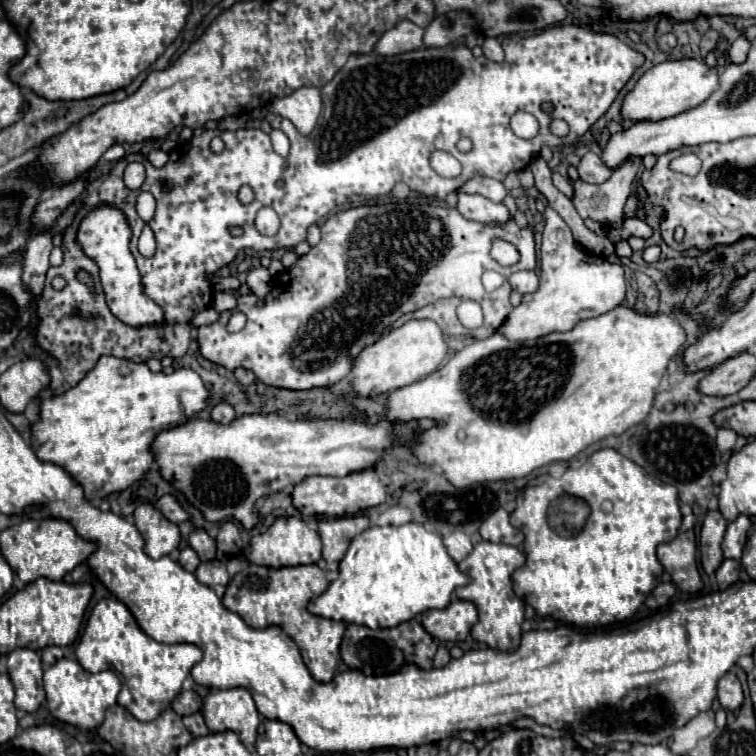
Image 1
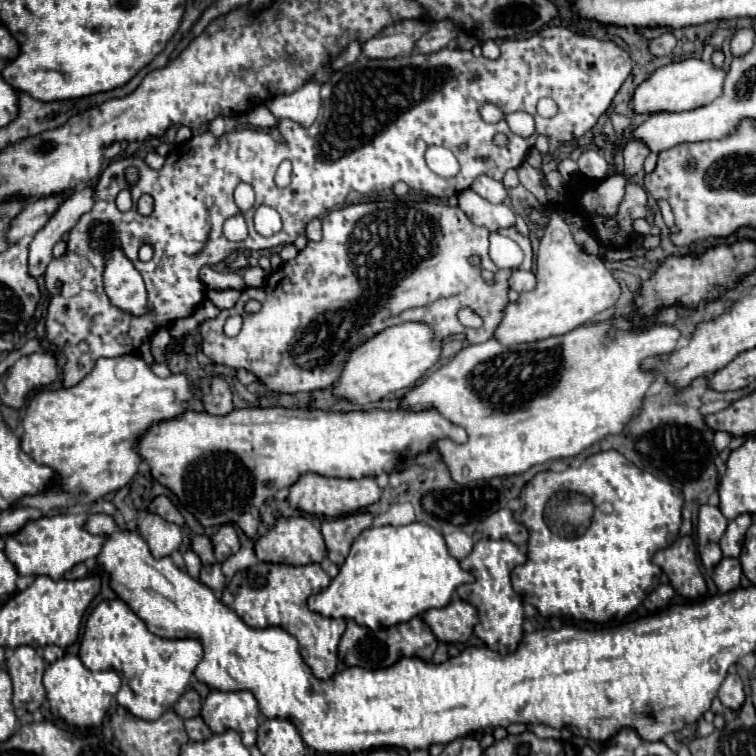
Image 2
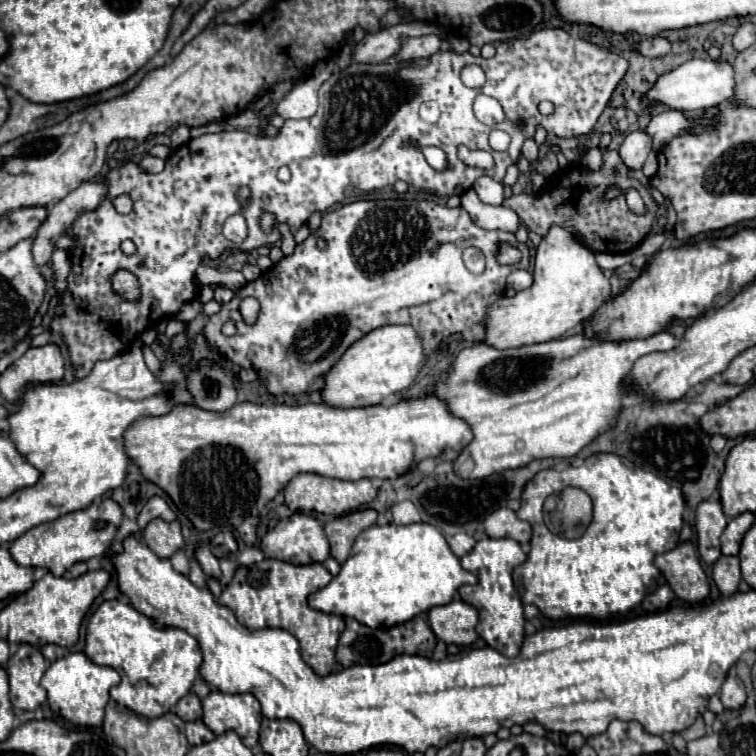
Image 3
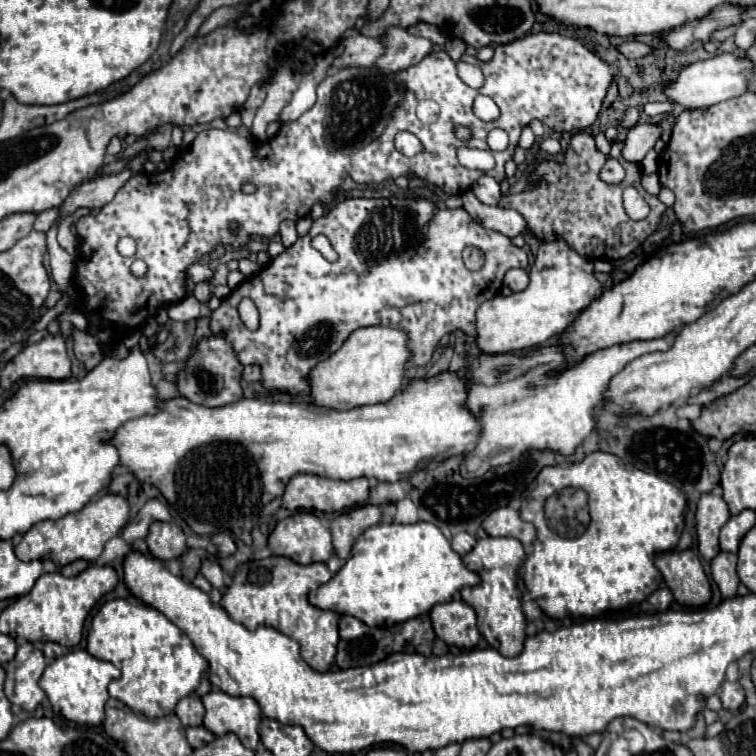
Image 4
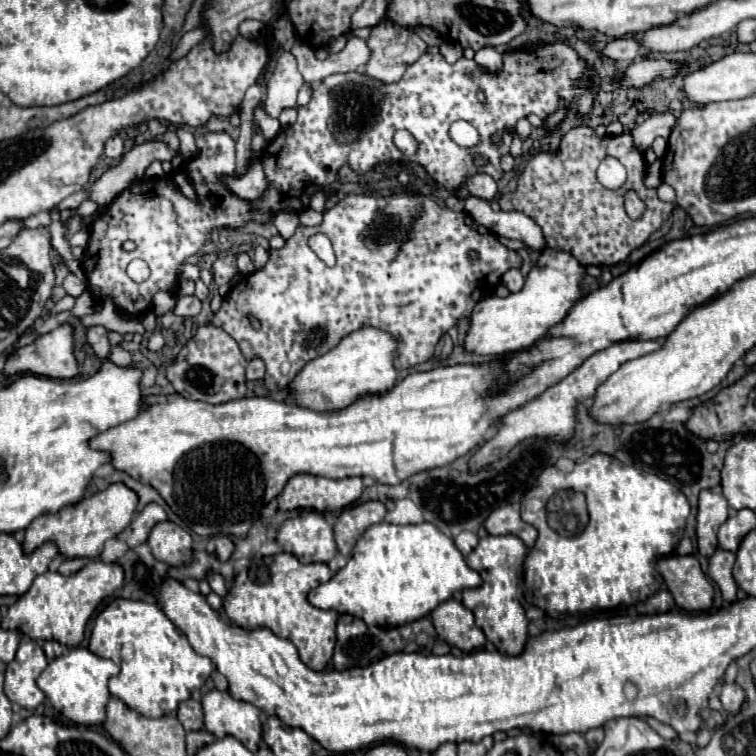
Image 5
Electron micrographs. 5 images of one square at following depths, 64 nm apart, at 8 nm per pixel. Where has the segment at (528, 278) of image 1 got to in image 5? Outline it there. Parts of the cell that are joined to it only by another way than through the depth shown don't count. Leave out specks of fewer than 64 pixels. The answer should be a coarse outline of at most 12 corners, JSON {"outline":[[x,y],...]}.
{"outline":[[518,268],[504,272],[502,284],[510,292],[524,286],[524,276]]}

